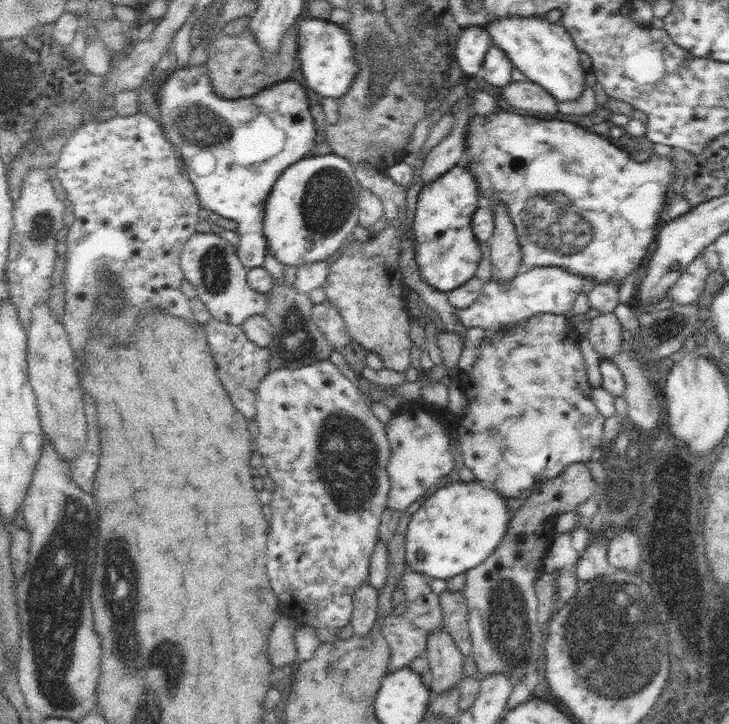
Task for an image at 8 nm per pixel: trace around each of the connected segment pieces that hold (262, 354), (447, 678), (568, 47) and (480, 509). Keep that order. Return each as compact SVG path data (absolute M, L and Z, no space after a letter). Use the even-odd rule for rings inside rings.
M213 317L204 325L208 344L215 360L217 375L228 390L232 404L247 420L255 420L257 415L255 400L260 381L270 372L270 349L254 344L241 326L216 320Z
M446 627L434 629L428 637L428 648L424 657L430 663L430 671L424 684L434 693L450 690L464 677L463 658Z
M509 16L492 21L485 29L492 37L492 42L505 52L505 55L512 61L515 68L520 69L530 81L545 88L546 91L554 96L555 100L558 100L557 103L579 99L578 97L586 88L584 81L587 72L581 65L580 51L561 22L549 22L544 16L528 18Z
M475 478L472 482L460 480L451 482L448 486L437 487L410 517L410 524L405 534L406 562L414 572L430 576L432 580L452 579L456 574L465 573L483 563L490 556L504 538L511 516L508 514L506 501L492 484Z

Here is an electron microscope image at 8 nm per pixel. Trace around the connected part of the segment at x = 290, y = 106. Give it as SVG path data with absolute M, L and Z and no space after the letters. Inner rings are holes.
M192 62L172 72L157 90L157 98L162 131L186 165L199 206L218 216L235 220L238 223L235 234L239 236L236 250L241 263L247 270L263 266L264 257L269 253L268 241L263 233L268 195L282 172L309 155L316 144L315 121L310 113L306 92L298 81L288 79L263 88L254 96L228 100L228 97L221 97L212 90L209 72L204 64Z

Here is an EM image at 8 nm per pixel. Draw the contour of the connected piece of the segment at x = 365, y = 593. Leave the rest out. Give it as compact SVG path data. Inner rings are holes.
M358 585L352 598L353 612L351 615L352 630L355 635L365 637L377 620L379 592L372 585Z

